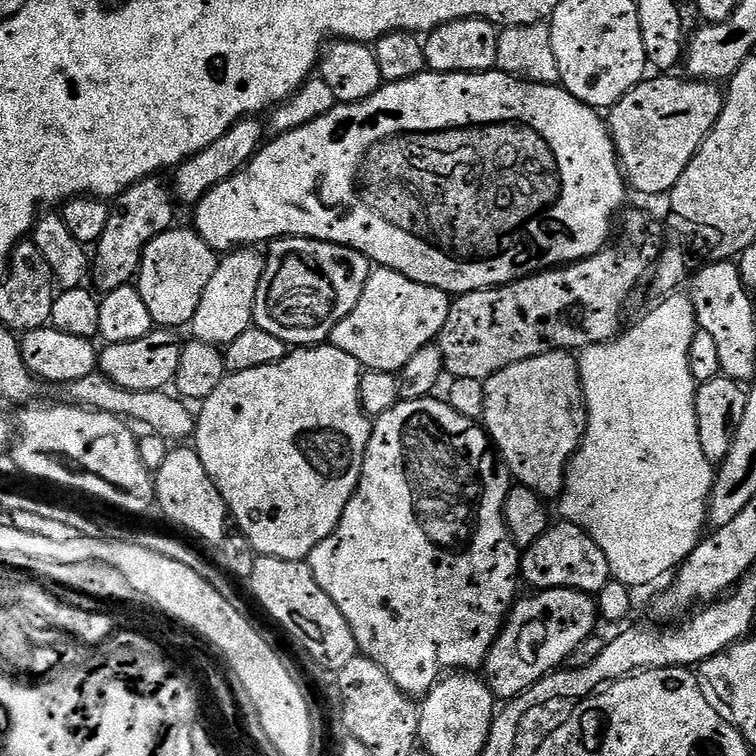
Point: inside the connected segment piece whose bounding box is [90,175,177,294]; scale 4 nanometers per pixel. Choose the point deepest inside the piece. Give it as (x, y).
(144, 210)

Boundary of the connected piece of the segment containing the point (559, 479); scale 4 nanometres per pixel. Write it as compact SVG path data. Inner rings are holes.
M564 350L544 352L540 356L523 360L514 366L506 366L506 370L484 381L482 424L517 485L534 490L545 498L559 497L564 491L564 473L572 455L580 447L581 426L588 423L588 411L583 406L577 407L577 425L575 418L572 417L572 403L575 400L577 403L580 395L580 370L577 357Z

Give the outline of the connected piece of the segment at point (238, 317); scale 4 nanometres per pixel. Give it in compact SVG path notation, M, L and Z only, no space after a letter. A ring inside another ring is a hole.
M244 246L233 250L217 263L214 278L206 286L206 294L202 294L202 302L198 302L198 310L194 314L190 331L201 344L209 346L226 346L242 334L242 330L253 327L256 311L256 295L262 282L262 274L266 263L255 247Z

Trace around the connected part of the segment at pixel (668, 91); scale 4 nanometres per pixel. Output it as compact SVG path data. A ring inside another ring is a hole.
M660 74L655 77L657 80L641 80L639 86L625 94L606 116L608 130L612 133L612 141L616 147L616 158L625 181L630 185L631 191L633 188L644 196L671 193L672 187L676 185L678 178L682 178L686 166L718 122L724 109L725 93L721 89L719 92L715 83L695 78L675 80L674 77L672 74Z

